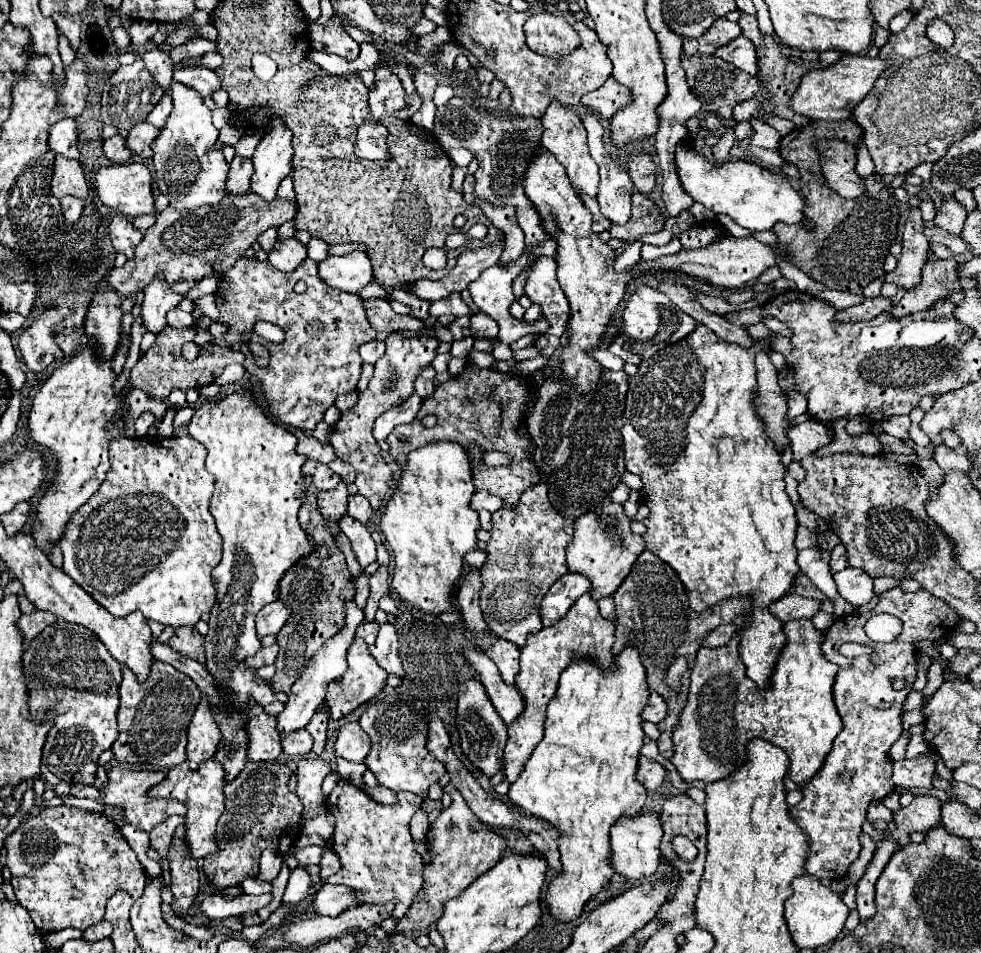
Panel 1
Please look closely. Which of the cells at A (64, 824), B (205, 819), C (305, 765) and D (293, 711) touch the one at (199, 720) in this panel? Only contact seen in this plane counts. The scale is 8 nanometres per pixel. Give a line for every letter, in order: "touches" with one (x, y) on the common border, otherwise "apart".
A: apart
B: touches (198, 764)
C: apart
D: apart

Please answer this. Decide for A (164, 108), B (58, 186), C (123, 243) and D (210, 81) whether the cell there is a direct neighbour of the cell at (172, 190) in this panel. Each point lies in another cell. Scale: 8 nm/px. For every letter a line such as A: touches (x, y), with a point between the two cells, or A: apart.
A: touches (170, 110)
B: apart
C: apart
D: touches (190, 85)

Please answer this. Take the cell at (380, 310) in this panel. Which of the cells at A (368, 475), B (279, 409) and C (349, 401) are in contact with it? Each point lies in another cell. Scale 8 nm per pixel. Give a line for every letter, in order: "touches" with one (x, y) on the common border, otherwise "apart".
A: touches (392, 333)
B: touches (368, 318)
C: apart

